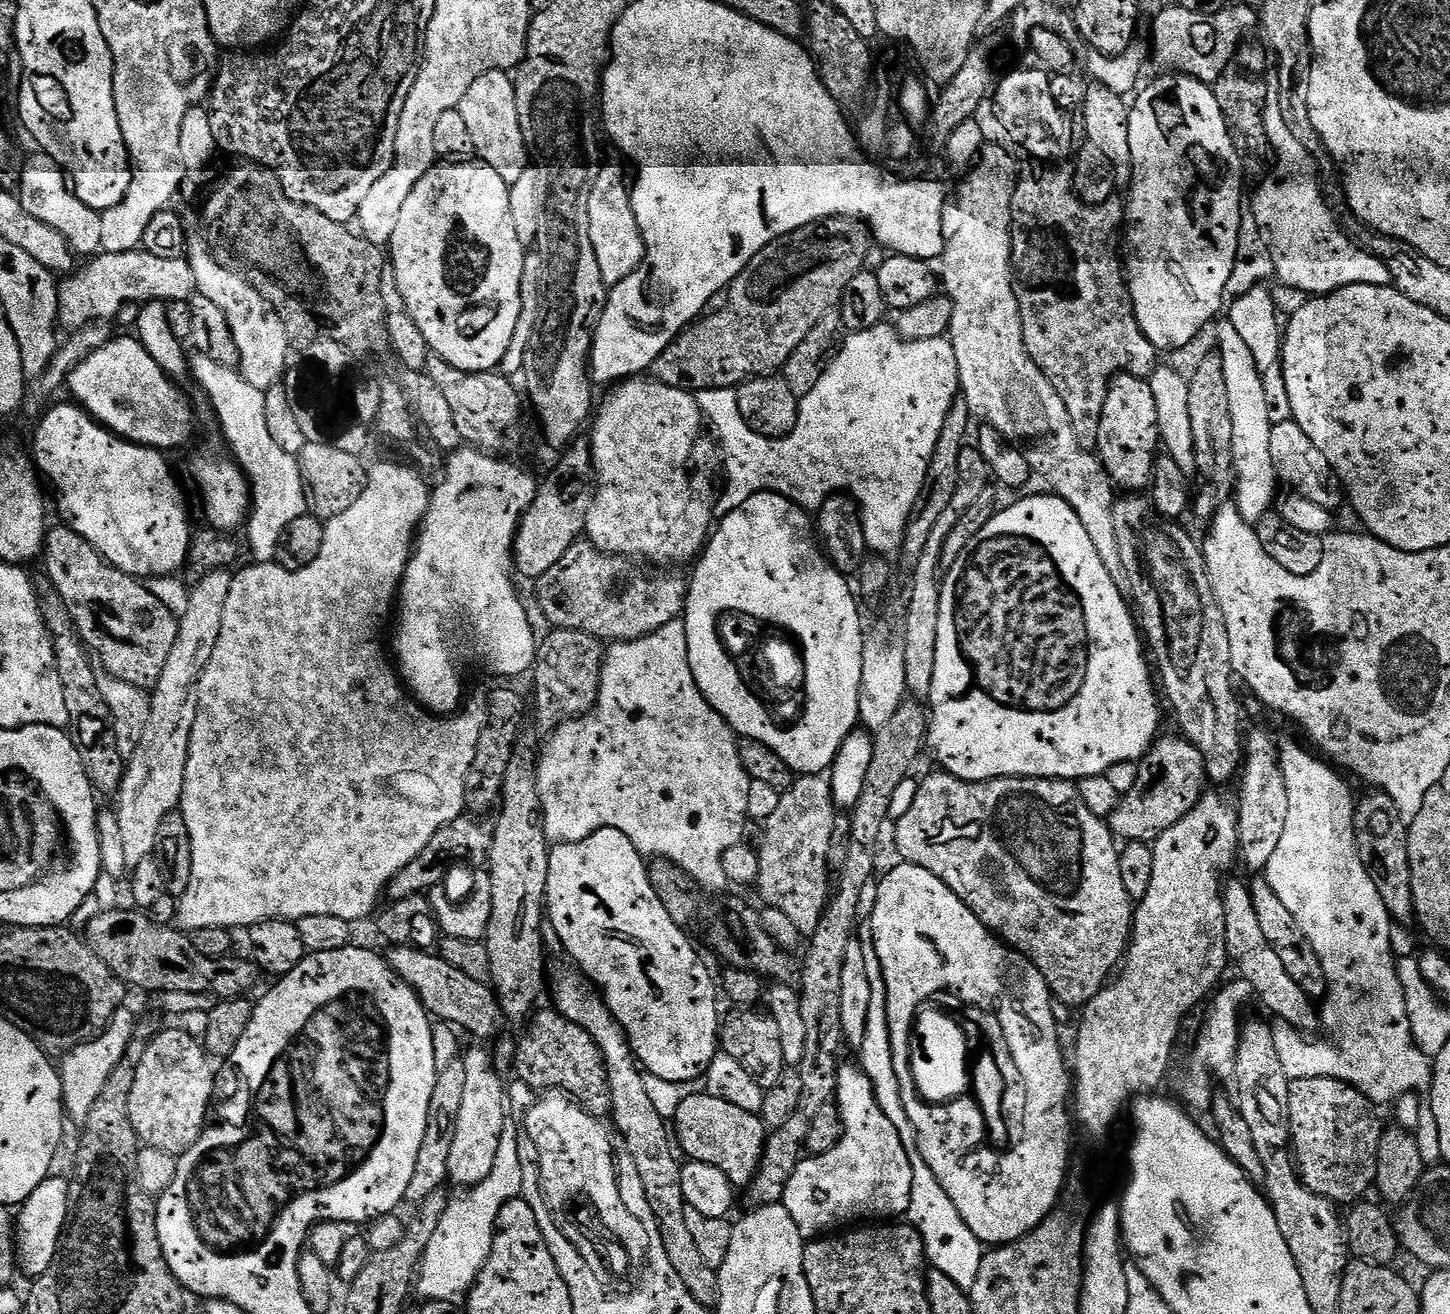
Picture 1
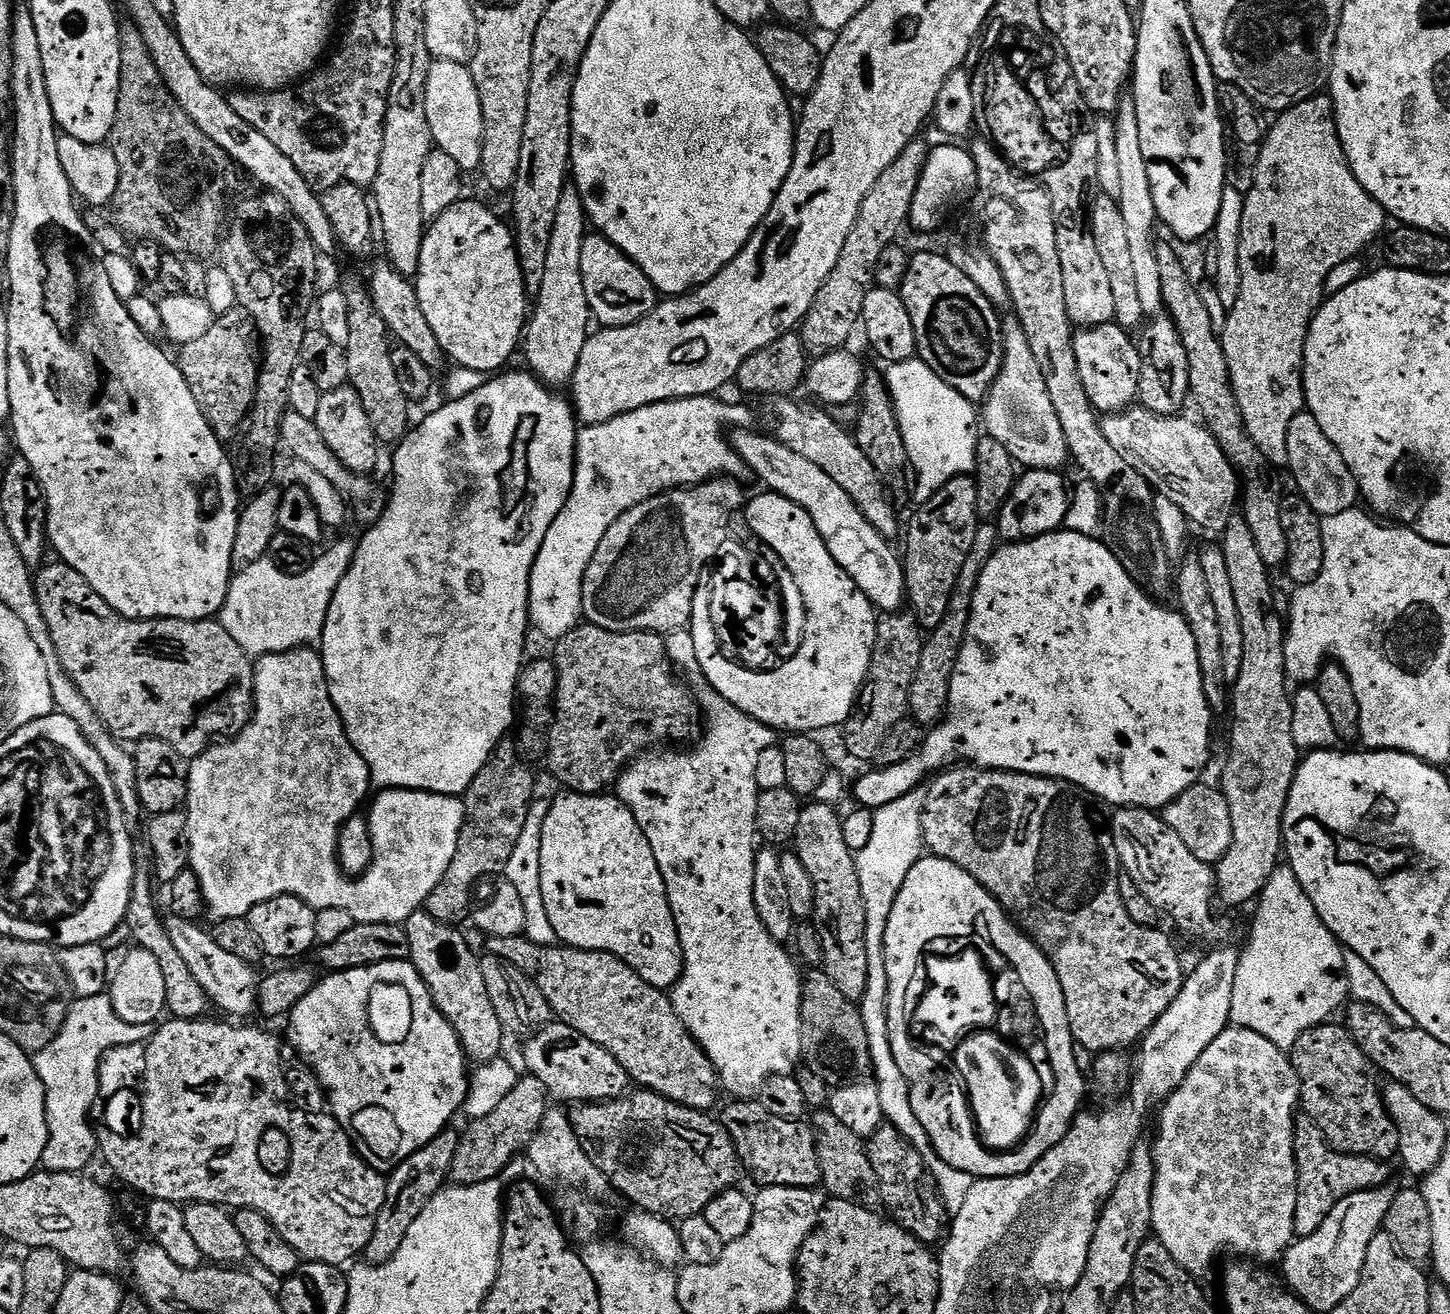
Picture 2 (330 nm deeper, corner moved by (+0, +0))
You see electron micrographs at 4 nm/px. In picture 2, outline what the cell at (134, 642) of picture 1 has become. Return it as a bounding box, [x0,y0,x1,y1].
[34,562,256,762]

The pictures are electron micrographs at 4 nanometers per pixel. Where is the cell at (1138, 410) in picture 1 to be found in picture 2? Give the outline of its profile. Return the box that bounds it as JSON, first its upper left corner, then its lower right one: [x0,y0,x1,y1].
[1072,324,1142,414]

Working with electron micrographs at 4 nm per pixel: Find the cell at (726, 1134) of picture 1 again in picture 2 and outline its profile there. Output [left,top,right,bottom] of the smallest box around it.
[722,1098,821,1189]

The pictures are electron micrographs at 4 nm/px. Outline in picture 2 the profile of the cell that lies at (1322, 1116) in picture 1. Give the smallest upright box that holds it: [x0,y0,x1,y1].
[1290,1022,1400,1162]

